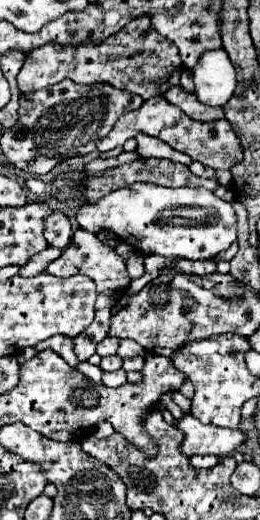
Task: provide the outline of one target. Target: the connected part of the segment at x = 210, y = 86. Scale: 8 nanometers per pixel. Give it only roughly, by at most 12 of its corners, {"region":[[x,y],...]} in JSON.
{"region":[[225,50],[203,54],[195,94],[223,106],[233,92],[233,64]]}

